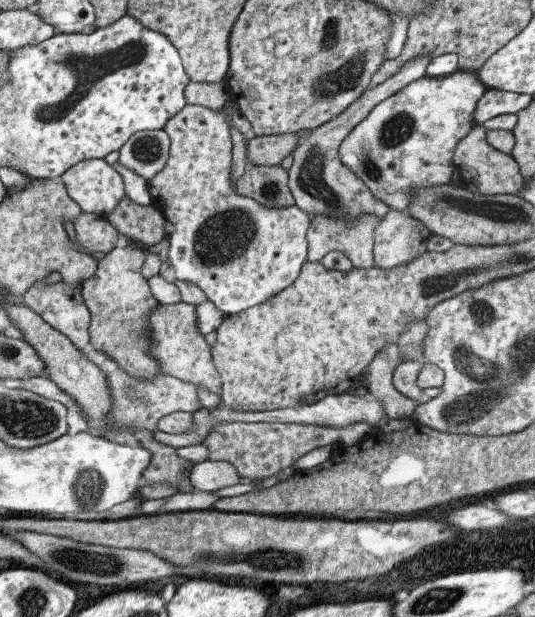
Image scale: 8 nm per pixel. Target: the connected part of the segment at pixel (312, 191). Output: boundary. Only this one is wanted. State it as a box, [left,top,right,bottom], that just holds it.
[286,55,429,222]

